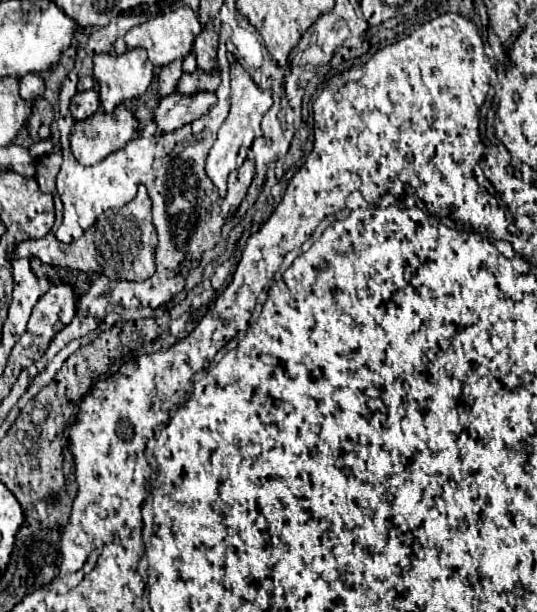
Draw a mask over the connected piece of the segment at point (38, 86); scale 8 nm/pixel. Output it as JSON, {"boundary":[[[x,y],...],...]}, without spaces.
{"boundary":[[[29,73],[29,75],[23,75],[19,79],[19,85],[21,85],[21,97],[25,101],[35,101],[37,97],[43,95],[45,91],[45,81],[39,73]]]}

